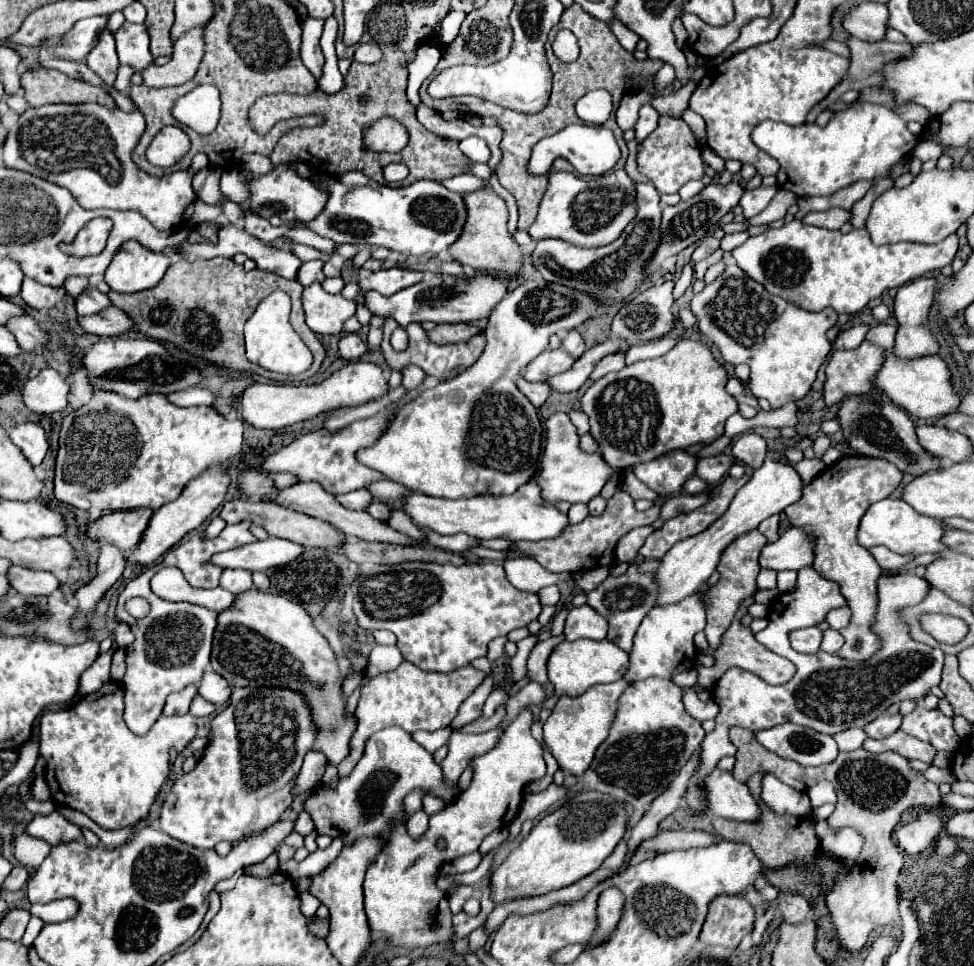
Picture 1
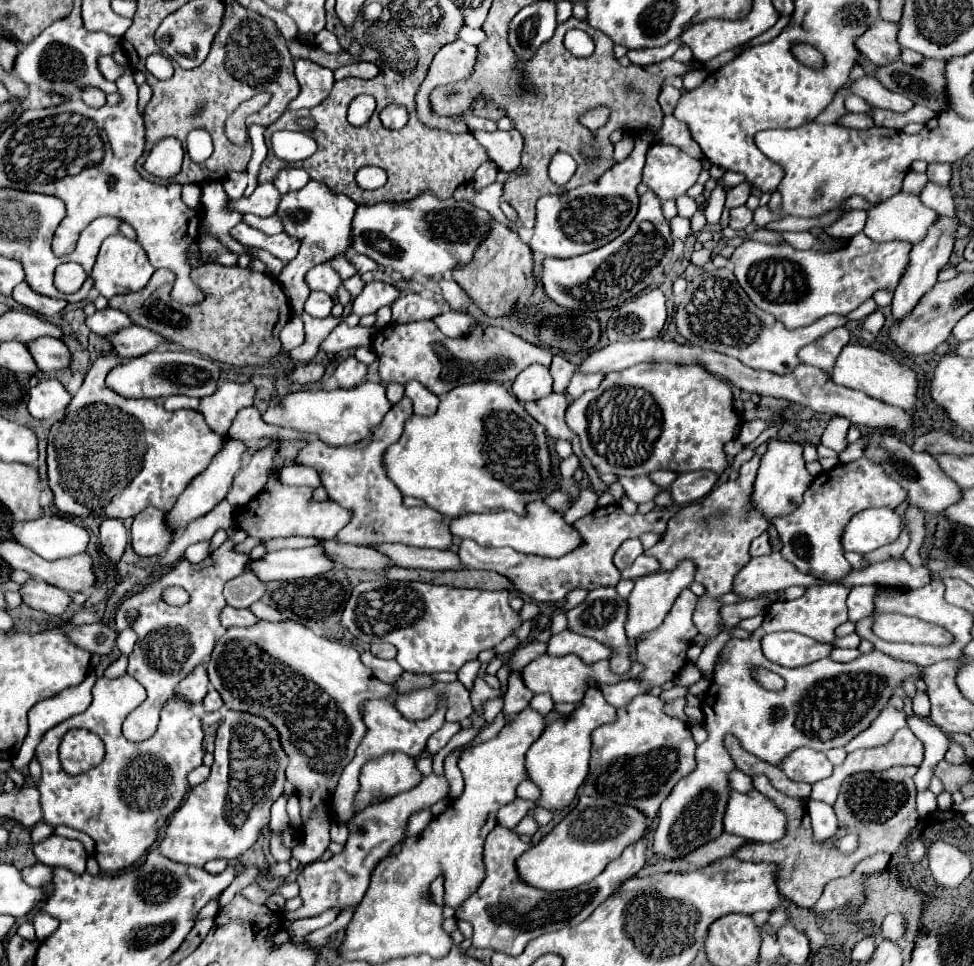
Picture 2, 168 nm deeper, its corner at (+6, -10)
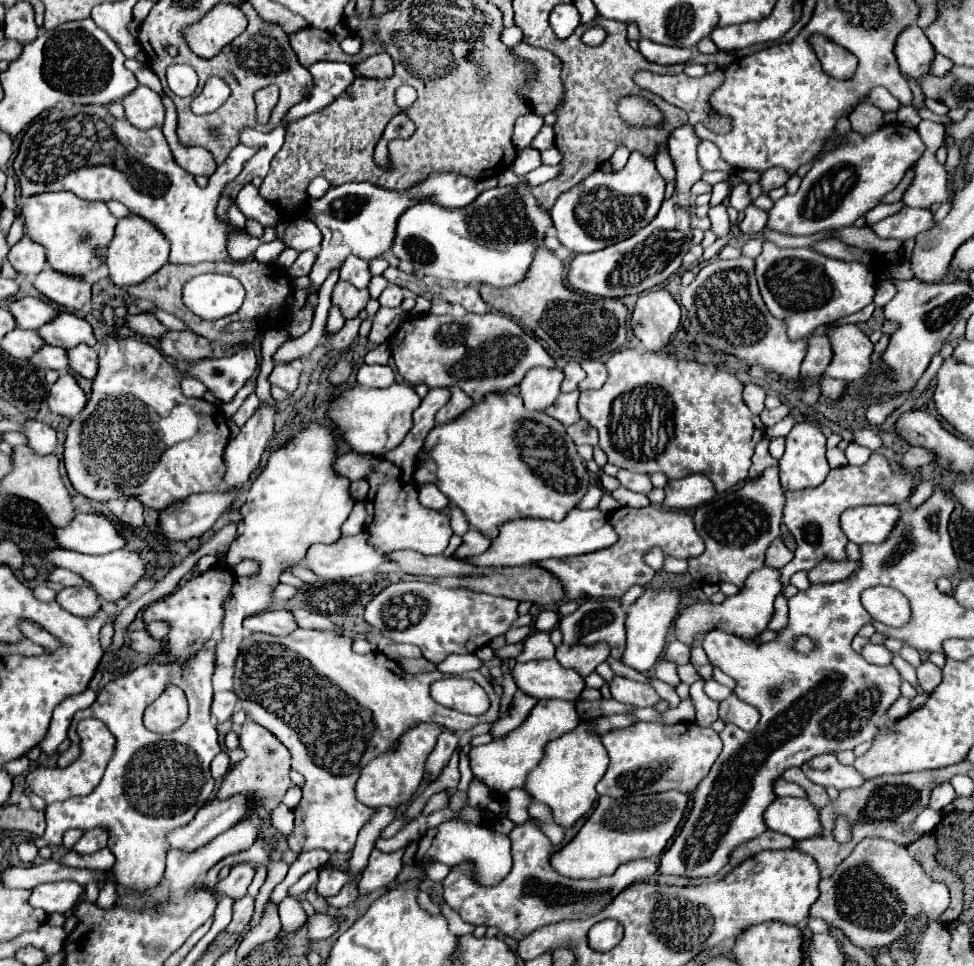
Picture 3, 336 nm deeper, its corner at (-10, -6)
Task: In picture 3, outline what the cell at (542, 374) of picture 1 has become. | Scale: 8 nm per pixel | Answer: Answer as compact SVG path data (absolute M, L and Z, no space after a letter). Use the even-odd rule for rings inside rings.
M534 367L520 381L520 395L528 411L544 411L560 395L560 383L564 373L558 369Z

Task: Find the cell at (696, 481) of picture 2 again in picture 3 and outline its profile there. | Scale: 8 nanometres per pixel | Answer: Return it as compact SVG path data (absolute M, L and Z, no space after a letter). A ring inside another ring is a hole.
M688 475L684 479L672 479L664 487L664 509L696 509L704 503L708 503L716 491L712 487L712 481L704 475Z

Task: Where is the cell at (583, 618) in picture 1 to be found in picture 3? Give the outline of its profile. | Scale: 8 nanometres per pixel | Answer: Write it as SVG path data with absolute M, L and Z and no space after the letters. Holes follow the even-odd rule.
M598 643L596 647L582 647L582 645L574 645L574 647L566 647L560 645L556 649L556 659L562 667L580 671L582 677L588 677L600 663L604 663L608 657L608 645L606 643Z

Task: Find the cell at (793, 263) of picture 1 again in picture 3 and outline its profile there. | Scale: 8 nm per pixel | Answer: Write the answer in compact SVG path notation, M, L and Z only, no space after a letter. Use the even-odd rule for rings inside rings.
M764 241L762 253L756 259L756 277L758 277L758 287L762 293L762 299L768 307L768 311L776 317L782 319L786 323L786 333L788 339L798 341L804 337L810 337L816 327L826 325L826 323L834 323L846 315L852 315L856 311L860 311L862 307L870 305L874 299L874 291L876 291L876 263L870 265L862 265L862 263L844 263L844 261L836 261L836 259L828 259L820 253L816 253L814 249L782 249L778 245L774 245L772 241Z

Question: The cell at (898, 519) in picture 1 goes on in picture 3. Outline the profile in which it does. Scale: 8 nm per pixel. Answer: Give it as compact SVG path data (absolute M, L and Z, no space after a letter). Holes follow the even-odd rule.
M860 505L840 515L840 525L846 537L856 543L882 543L900 517L896 505Z

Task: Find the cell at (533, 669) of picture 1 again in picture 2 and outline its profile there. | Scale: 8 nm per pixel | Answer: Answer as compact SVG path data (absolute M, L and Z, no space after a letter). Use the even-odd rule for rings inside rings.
M514 671L508 679L508 691L504 695L504 713L520 713L522 709L528 707L528 701L532 699L532 691L524 687L524 681L520 679L520 671Z

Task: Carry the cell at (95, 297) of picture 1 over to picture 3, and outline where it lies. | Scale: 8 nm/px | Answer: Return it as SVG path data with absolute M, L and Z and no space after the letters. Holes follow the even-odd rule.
M128 315L126 321L132 331L152 337L152 339L160 339L168 331L168 327L164 323L160 323L154 315Z

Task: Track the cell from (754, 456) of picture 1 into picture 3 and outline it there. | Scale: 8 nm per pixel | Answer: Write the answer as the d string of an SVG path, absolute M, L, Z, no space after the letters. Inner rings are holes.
M770 467L760 477L748 479L740 489L726 493L724 497L714 497L710 503L702 505L694 513L696 531L706 543L706 551L700 557L688 559L688 573L694 581L700 583L734 583L738 587L744 585L744 579L752 573L764 567L764 553L770 547L770 543L780 535L780 523L782 523L782 509L784 509L784 495L782 485L778 481L778 469Z

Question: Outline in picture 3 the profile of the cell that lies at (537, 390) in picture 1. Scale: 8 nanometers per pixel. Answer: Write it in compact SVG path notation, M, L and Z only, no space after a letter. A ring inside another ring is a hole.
M572 391L572 393L562 393L558 395L558 399L546 409L546 413L554 419L558 419L564 427L576 423L580 419L580 413L578 413L578 407L576 407L576 401L578 401L578 395L580 391Z

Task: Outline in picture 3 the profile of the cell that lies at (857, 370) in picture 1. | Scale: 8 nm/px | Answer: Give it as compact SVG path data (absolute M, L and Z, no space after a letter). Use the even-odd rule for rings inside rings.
M860 429L860 431L856 431L856 433L854 433L854 441L856 441L858 445L862 445L862 447L868 447L870 451L876 451L876 449L882 445L878 433L874 433L874 431L870 431L870 429Z

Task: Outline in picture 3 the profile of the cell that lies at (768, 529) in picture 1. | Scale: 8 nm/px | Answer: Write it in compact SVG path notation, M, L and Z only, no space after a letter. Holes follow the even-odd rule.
M774 539L774 543L766 551L766 565L782 569L786 563L794 559L794 553L788 551L788 547L782 543L782 539Z

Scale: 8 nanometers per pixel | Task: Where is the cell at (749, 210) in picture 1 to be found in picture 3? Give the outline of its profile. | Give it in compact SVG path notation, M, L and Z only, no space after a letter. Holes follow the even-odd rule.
M750 205L744 213L746 213L746 215L744 215L744 219L740 221L738 229L740 229L742 233L746 233L746 235L756 235L756 233L760 233L760 231L764 229L766 221L768 221L768 213L762 211L762 209L758 209L758 207L754 207L754 205Z

